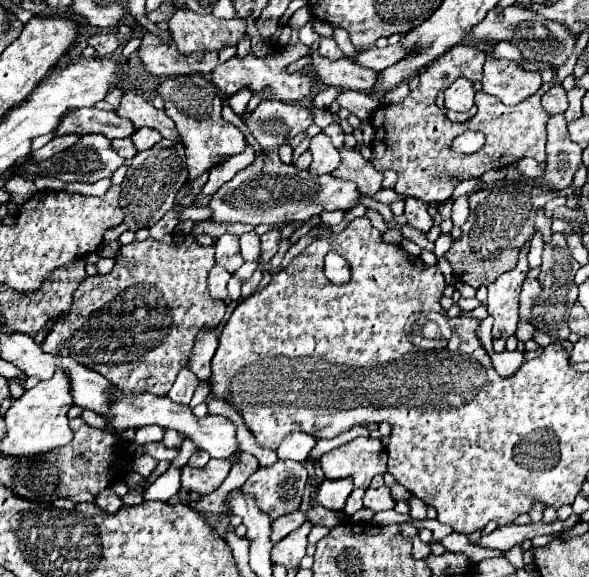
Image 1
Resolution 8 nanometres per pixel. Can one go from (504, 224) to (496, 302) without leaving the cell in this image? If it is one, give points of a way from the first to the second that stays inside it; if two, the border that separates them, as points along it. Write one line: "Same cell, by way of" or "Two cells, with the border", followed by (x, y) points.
Two cells, with the border (487, 287), (489, 283), (496, 281), (503, 273), (508, 273), (511, 269), (514, 269), (514, 266), (517, 266), (520, 252), (529, 244)

